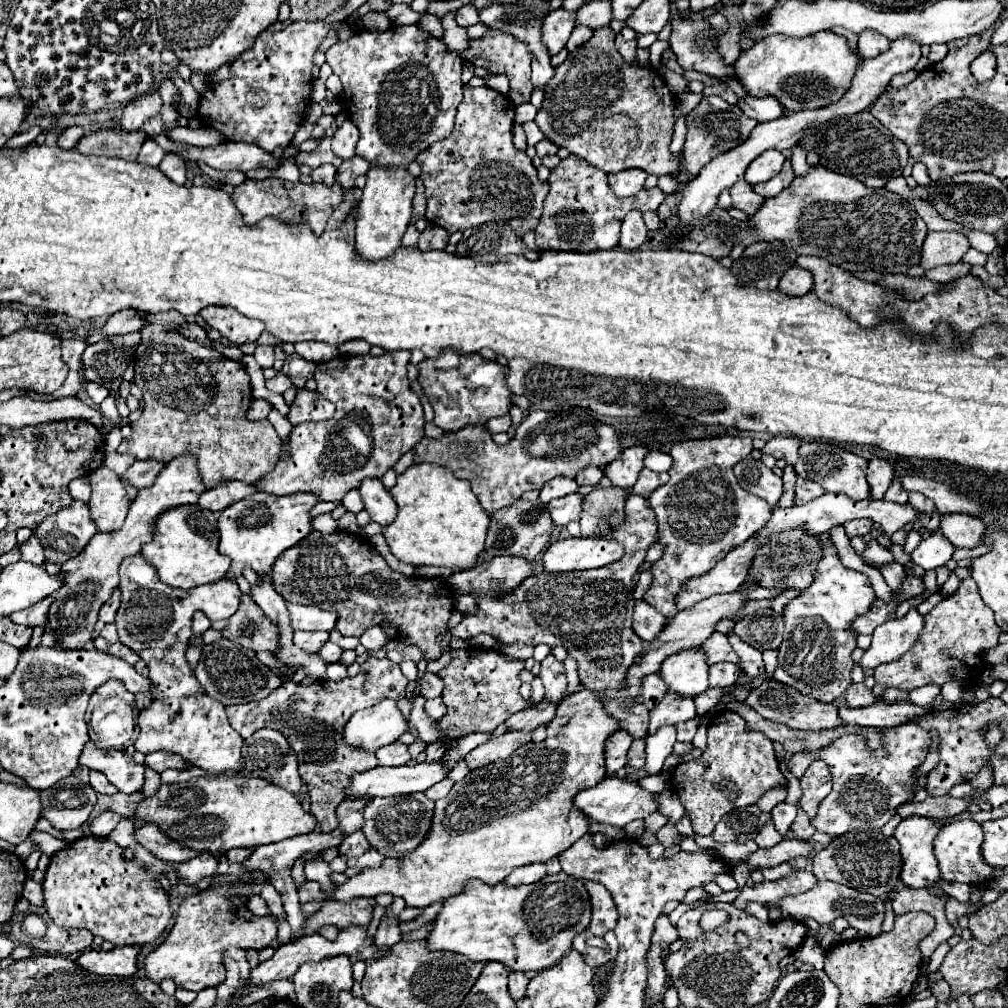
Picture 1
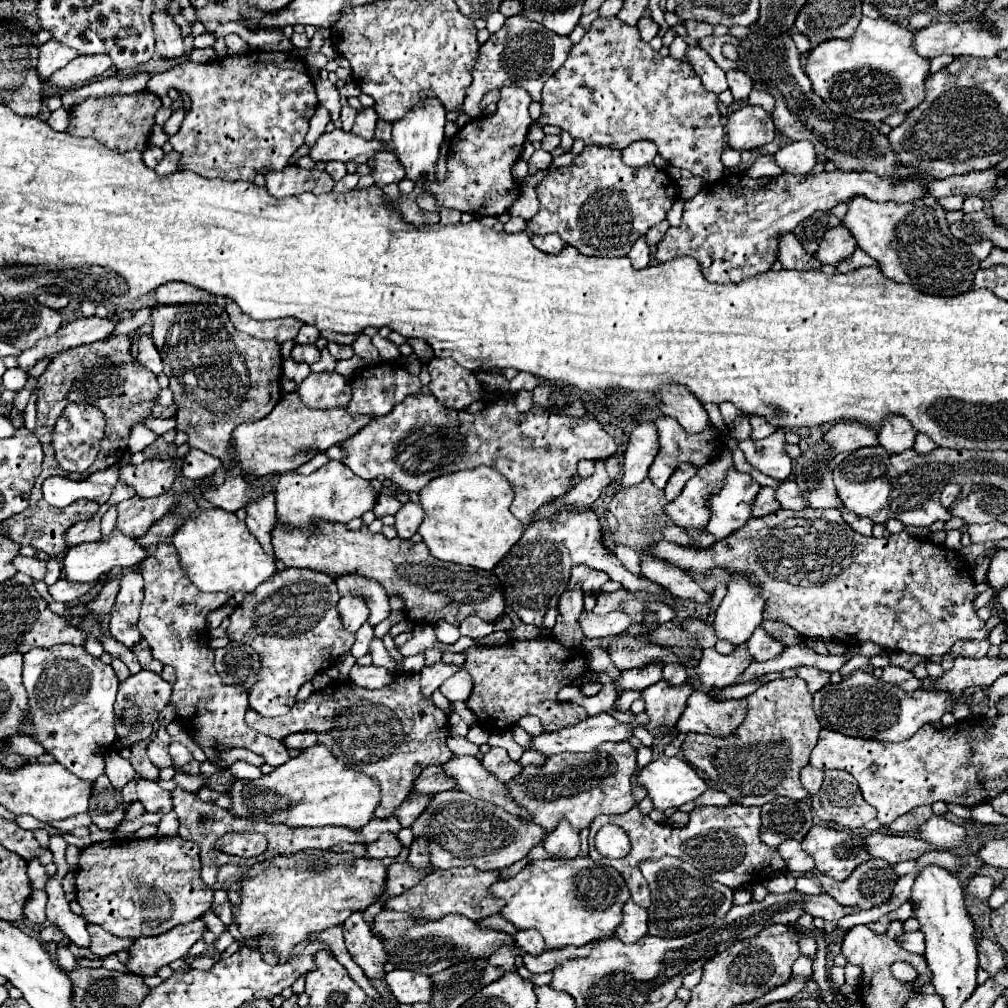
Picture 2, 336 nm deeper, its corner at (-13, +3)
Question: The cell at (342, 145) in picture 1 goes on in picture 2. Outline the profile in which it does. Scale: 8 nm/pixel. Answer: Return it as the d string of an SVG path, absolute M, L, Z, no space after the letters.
M362 108L356 116L356 122L352 126L352 132L356 136L362 136L362 138L374 138L374 128L376 128L376 120L378 120L378 114L374 112L374 108Z

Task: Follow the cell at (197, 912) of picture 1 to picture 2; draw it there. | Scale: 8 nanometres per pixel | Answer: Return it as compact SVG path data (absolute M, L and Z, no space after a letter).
M332 850L268 858L250 868L250 876L246 876L240 892L242 904L232 914L244 940L262 934L262 954L278 952L280 962L286 962L292 948L310 934L344 922L352 912L362 912L376 902L384 894L386 872L388 868L380 860L356 858L354 854L338 854Z

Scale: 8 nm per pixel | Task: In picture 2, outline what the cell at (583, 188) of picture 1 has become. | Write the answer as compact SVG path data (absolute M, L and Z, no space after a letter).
M592 144L584 146L572 164L550 168L548 174L538 182L536 194L540 210L532 220L528 220L528 228L534 234L554 232L584 256L626 256L640 236L644 236L654 224L666 218L666 212L678 198L678 186L670 176L666 176L664 170L656 168L654 164L630 168L622 162L622 152L618 148Z

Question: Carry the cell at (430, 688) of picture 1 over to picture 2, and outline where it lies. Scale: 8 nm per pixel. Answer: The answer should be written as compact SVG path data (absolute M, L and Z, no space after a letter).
M462 668L462 672L456 672L454 676L450 676L450 680L446 680L446 684L442 684L440 690L450 702L456 702L456 700L466 702L472 694L472 686L474 686L472 676Z

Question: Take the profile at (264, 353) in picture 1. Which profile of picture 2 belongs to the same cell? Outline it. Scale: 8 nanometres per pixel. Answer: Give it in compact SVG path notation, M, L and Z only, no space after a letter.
M304 324L296 336L296 342L298 344L314 344L314 340L320 338L320 330L310 326L310 324Z

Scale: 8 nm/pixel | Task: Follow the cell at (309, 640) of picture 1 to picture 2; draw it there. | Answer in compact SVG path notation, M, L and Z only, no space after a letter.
M354 594L342 596L338 602L338 610L340 610L346 630L350 630L350 632L356 632L368 620L368 614L370 614L366 600L362 596L354 596Z

